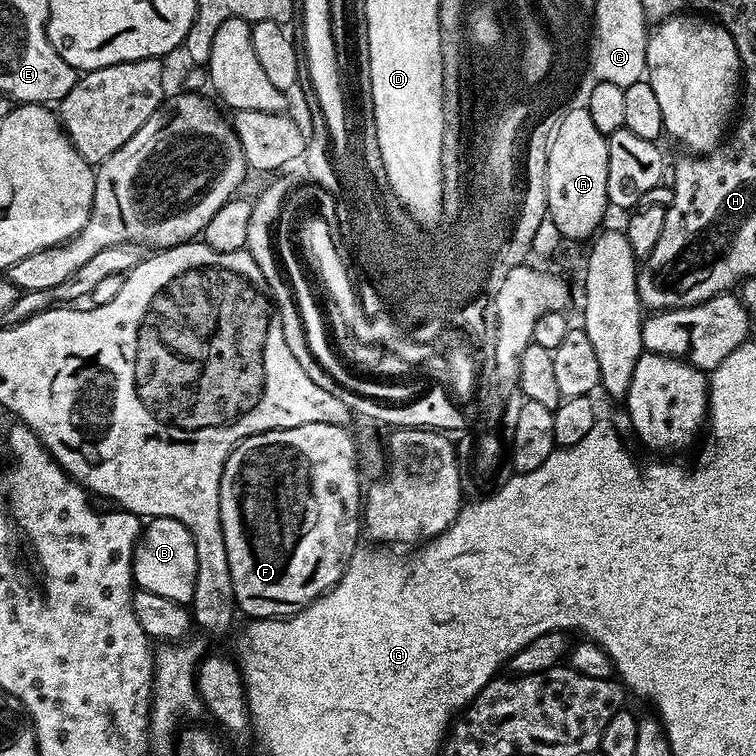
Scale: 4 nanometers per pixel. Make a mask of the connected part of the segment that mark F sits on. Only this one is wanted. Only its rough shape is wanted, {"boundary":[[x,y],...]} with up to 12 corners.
{"boundary":[[342,424],[246,437],[220,479],[236,606],[287,618],[362,537]]}

